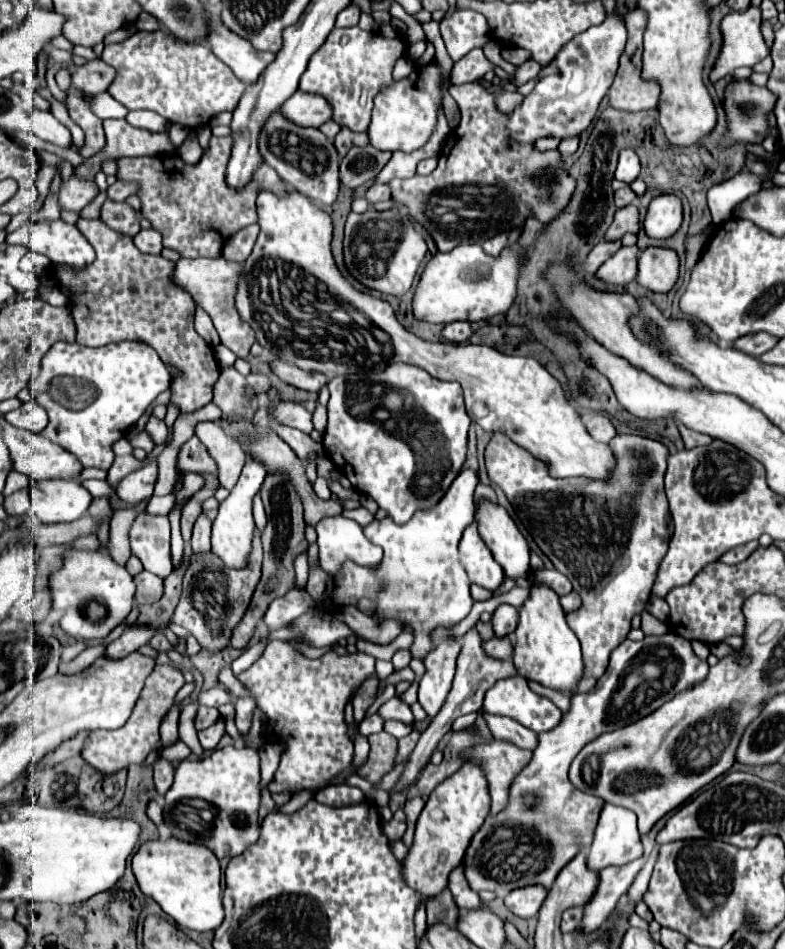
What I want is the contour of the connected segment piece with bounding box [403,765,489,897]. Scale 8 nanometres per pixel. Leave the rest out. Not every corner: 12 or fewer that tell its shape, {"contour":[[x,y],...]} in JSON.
{"contour":[[465,765],[427,799],[405,881],[439,895],[485,817],[481,769]]}

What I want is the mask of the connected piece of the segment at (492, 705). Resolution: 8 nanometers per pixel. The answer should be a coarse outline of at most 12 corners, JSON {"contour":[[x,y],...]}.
{"contour":[[521,675],[499,679],[487,713],[507,715],[541,733],[561,723],[561,709],[531,691]]}

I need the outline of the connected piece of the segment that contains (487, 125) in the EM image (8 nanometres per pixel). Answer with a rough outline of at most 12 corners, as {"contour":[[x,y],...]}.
{"contour":[[451,85],[461,123],[437,169],[389,181],[441,253],[575,189],[559,151],[509,145],[485,87]]}

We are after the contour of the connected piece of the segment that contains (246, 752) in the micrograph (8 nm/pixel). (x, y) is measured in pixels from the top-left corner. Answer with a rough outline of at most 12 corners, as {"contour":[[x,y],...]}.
{"contour":[[259,751],[183,759],[171,837],[237,857],[259,839]]}

